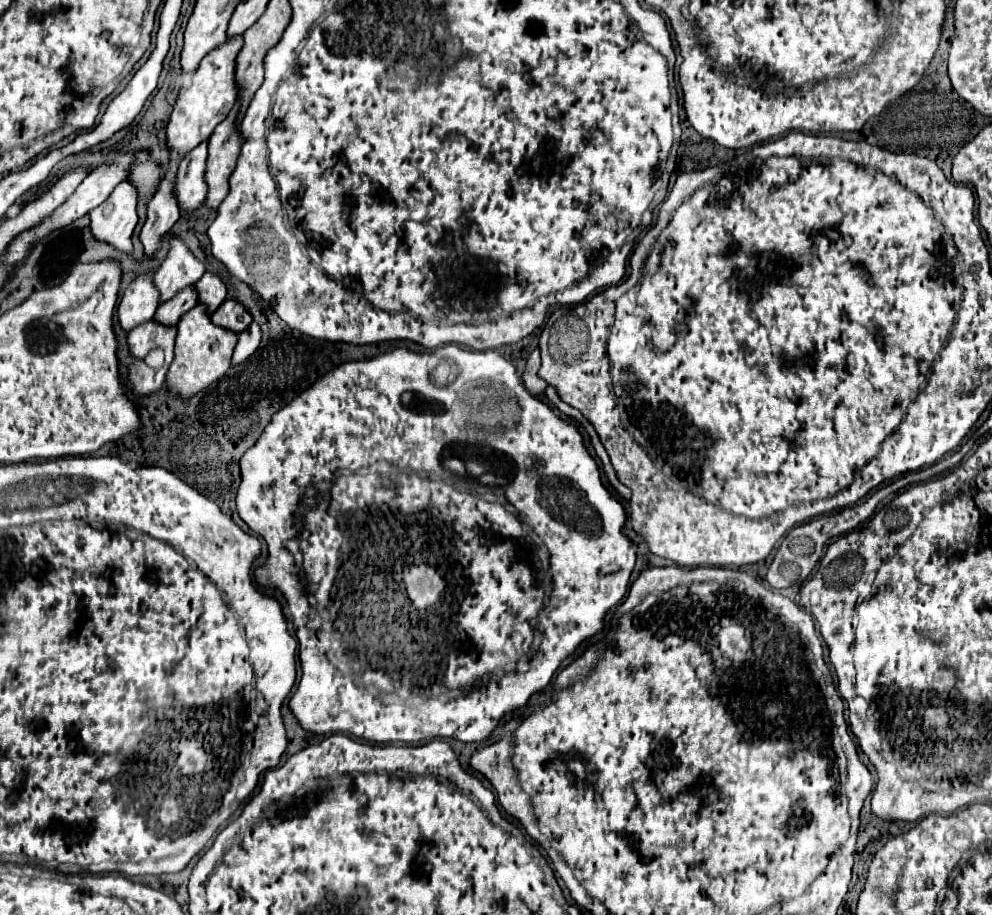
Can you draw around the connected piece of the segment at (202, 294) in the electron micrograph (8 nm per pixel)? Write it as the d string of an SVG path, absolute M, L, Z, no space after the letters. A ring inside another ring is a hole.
M206 272L196 284L196 294L198 294L198 304L206 306L206 314L212 314L226 298L226 286L222 280L210 272Z

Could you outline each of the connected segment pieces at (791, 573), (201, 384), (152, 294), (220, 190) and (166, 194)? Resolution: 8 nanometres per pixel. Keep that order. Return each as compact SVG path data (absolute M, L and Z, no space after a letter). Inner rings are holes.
M962 448L960 452L952 454L950 458L940 460L938 464L934 464L934 470L930 468L930 470L922 470L922 472L912 472L912 474L906 474L904 478L900 478L900 480L896 480L896 482L892 482L892 484L888 484L888 486L884 486L884 488L876 490L870 498L866 498L864 502L860 502L860 504L856 504L856 506L842 508L842 510L838 510L838 512L830 512L830 514L824 514L824 516L812 518L810 522L806 522L806 524L800 524L800 526L792 528L792 530L788 532L788 536L782 540L782 544L780 544L780 548L776 550L776 556L774 556L774 560L772 560L770 568L768 568L768 574L766 574L768 584L770 584L772 588L776 588L776 590L782 590L782 588L788 588L788 586L792 586L792 584L804 582L804 580L810 576L812 568L816 566L818 558L822 556L822 548L824 548L824 544L826 544L830 538L842 536L842 534L846 534L846 532L852 532L858 524L862 524L864 520L868 520L868 518L874 514L876 506L878 506L878 504L880 504L886 496L896 494L896 492L900 492L902 488L906 488L906 486L910 486L910 484L914 484L914 482L920 482L920 480L932 478L936 472L942 472L942 470L948 470L948 468L956 466L956 464L958 464L958 462L966 456L966 452L968 452L968 450L966 450L966 448Z
M196 306L184 320L178 324L176 334L176 348L174 348L174 360L170 364L170 370L166 374L166 386L170 392L180 396L182 400L190 400L200 390L208 388L212 382L220 380L226 370L230 368L232 350L236 346L238 336L234 332L224 332L224 328L216 328L210 322L210 316L204 316L204 308Z
M140 276L122 294L122 300L118 304L118 322L126 332L130 332L132 328L152 320L156 308L158 308L156 288L152 280Z
M236 106L228 114L228 120L224 120L224 124L220 124L220 128L216 128L216 132L212 132L208 140L208 162L204 180L208 184L206 206L210 210L216 210L218 204L226 198L228 178L238 160L242 136L234 122L236 122Z
M162 180L158 192L148 204L148 218L140 232L140 242L148 258L156 256L162 238L170 232L170 228L176 224L178 218L180 218L180 210L172 194L172 182Z

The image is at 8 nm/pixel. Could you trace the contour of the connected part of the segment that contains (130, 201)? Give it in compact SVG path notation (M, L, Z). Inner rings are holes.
M120 182L112 194L90 214L90 230L98 242L106 242L124 254L132 254L132 232L138 222L136 188Z

